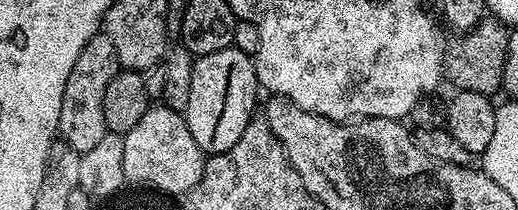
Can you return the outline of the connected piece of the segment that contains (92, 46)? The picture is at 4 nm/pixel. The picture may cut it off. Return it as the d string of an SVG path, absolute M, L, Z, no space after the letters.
M99 32L93 35L81 47L81 55L77 55L77 63L73 63L73 71L69 71L69 79L65 79L65 95L61 99L61 119L58 136L73 151L83 154L90 151L107 133L105 123L105 87L109 87L109 79L113 79L121 71L117 51L109 35Z

